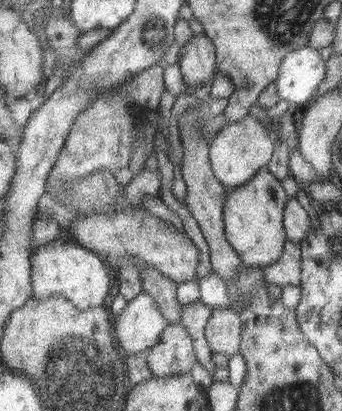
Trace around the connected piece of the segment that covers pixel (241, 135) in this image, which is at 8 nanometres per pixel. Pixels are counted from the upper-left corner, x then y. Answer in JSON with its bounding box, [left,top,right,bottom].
[211,114,276,192]

